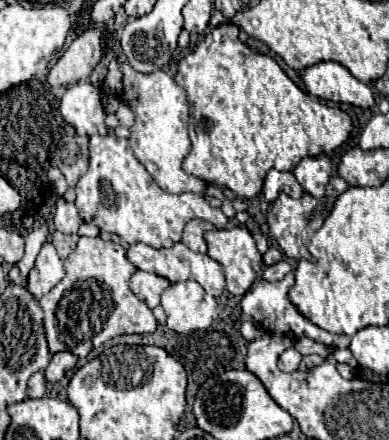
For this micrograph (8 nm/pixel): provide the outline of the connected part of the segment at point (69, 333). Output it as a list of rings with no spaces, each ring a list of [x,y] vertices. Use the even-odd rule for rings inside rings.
[[[79,238],[77,248],[65,260],[67,276],[39,300],[45,314],[43,324],[51,354],[73,352],[75,356],[85,358],[95,346],[99,346],[95,342],[103,344],[121,334],[155,332],[157,320],[153,312],[129,290],[129,278],[137,268],[127,260],[125,252],[127,250],[121,244],[107,242],[103,238]],[[95,284],[103,284],[103,296],[97,296],[97,300],[89,290]]]

